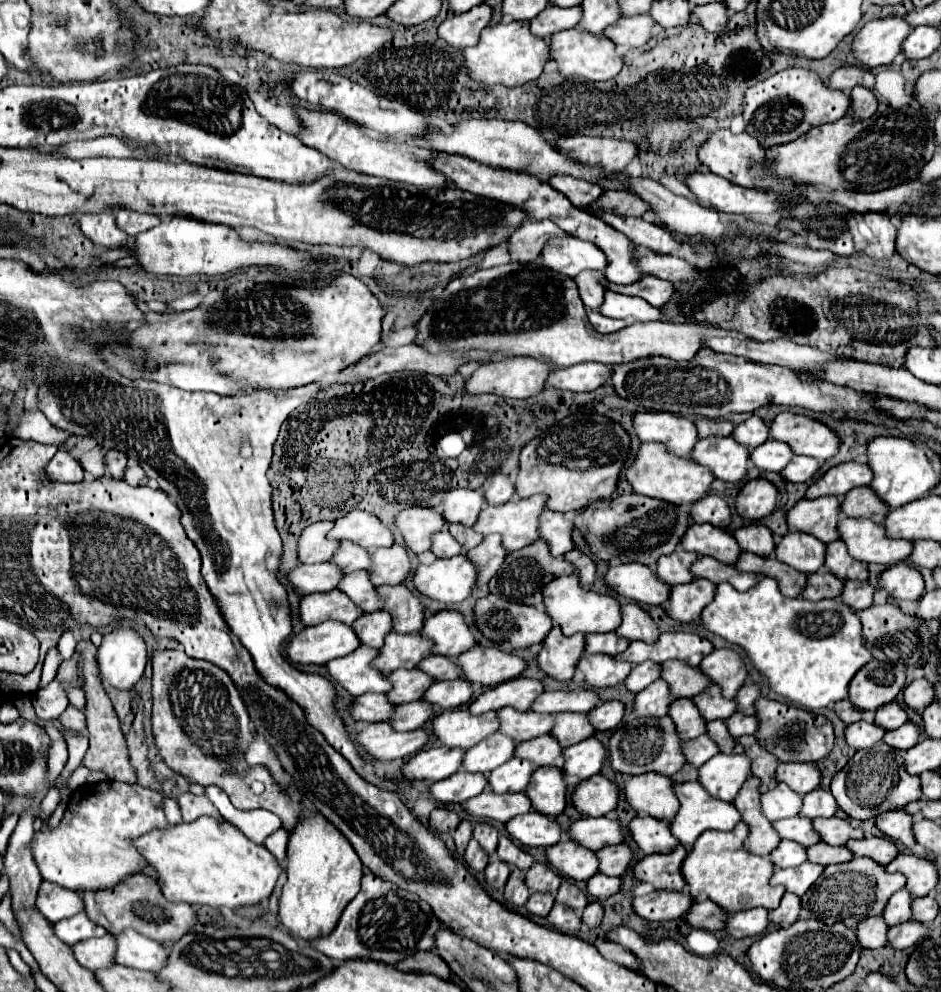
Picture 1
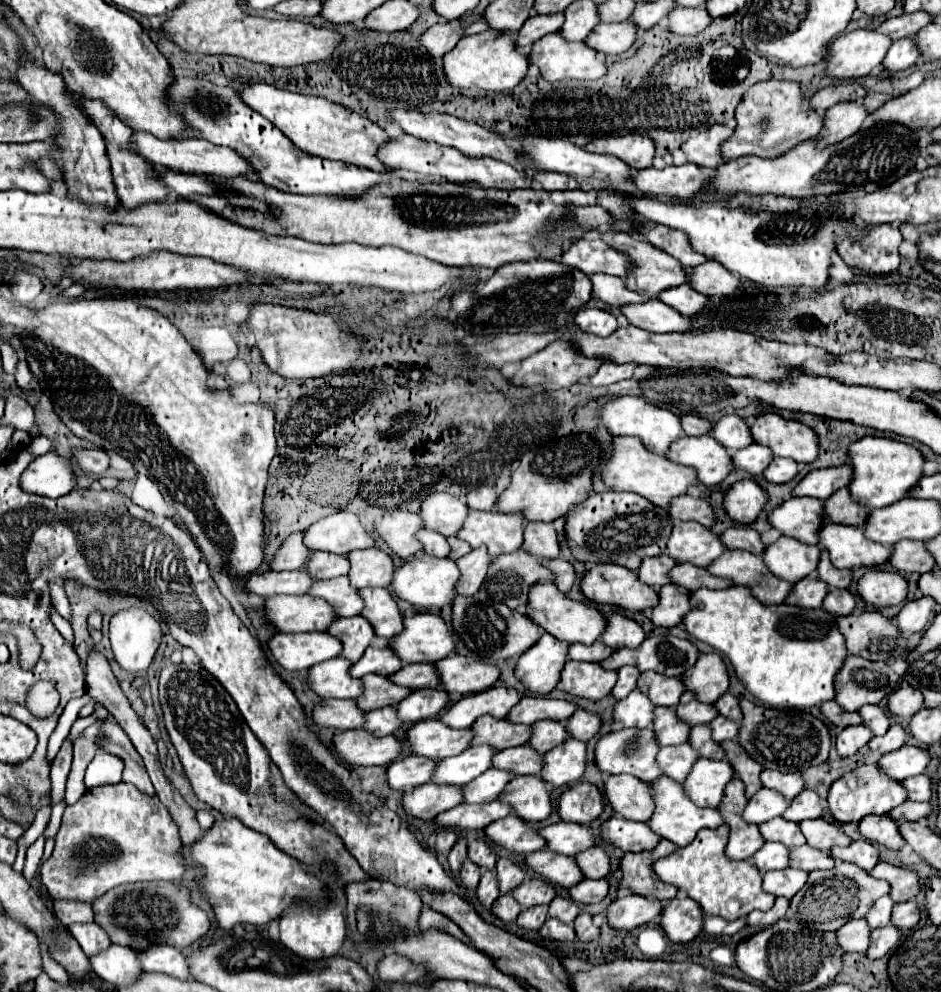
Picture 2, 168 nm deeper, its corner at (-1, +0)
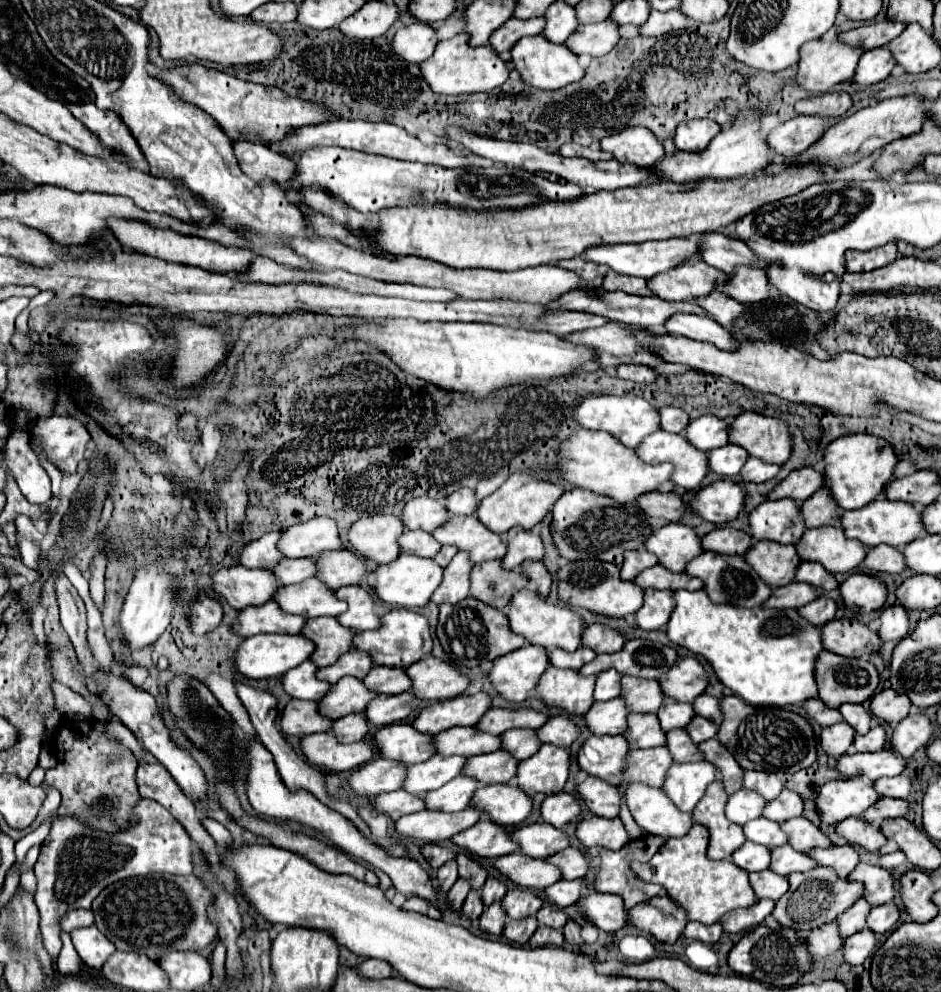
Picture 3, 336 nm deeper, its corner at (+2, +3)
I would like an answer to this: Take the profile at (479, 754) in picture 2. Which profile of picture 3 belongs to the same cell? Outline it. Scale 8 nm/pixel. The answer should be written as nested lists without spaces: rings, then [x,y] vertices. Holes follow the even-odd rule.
[[[433,755],[425,763],[417,765],[407,765],[407,777],[403,783],[405,791],[411,791],[413,795],[423,795],[427,791],[439,789],[445,783],[449,783],[453,777],[461,775],[465,757],[453,755],[453,757],[443,757],[443,755]]]

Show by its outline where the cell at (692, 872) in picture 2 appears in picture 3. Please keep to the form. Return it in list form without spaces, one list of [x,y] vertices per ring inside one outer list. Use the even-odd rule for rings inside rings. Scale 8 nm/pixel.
[[[693,825],[687,835],[667,839],[661,845],[661,851],[657,851],[657,855],[653,855],[647,863],[631,863],[631,871],[641,881],[659,883],[665,887],[667,897],[687,913],[687,919],[703,925],[717,923],[717,919],[727,911],[733,911],[737,907],[751,907],[757,903],[757,897],[749,885],[749,873],[733,865],[729,859],[709,861],[705,855],[707,843],[709,831],[703,825]]]

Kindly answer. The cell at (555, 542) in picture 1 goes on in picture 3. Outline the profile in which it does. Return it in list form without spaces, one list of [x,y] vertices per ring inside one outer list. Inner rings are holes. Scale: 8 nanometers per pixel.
[[[513,527],[503,535],[507,545],[507,553],[501,559],[501,567],[515,569],[523,561],[541,561],[543,559],[543,541],[535,531],[523,531],[521,527]]]

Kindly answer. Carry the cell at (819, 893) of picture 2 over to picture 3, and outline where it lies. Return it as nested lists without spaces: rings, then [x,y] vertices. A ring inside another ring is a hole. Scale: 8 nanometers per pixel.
[[[815,867],[805,873],[787,875],[789,891],[775,903],[773,917],[781,927],[793,927],[795,931],[807,931],[825,923],[831,923],[839,913],[849,909],[857,899],[863,897],[863,885],[839,879],[837,873],[829,867]]]

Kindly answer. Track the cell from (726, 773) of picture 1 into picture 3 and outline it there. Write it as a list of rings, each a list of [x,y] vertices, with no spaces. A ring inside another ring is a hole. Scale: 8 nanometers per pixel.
[[[707,761],[673,763],[661,789],[669,795],[679,811],[689,813],[699,803],[713,779],[717,779],[717,769]]]

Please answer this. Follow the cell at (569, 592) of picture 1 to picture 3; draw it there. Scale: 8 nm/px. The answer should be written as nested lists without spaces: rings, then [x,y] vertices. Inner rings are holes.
[[[521,589],[513,595],[509,601],[509,611],[505,611],[509,619],[509,627],[513,633],[525,637],[527,643],[539,645],[545,649],[563,649],[563,651],[575,651],[581,645],[581,633],[585,629],[583,619],[565,605],[549,605],[543,597],[539,597],[533,589]]]

